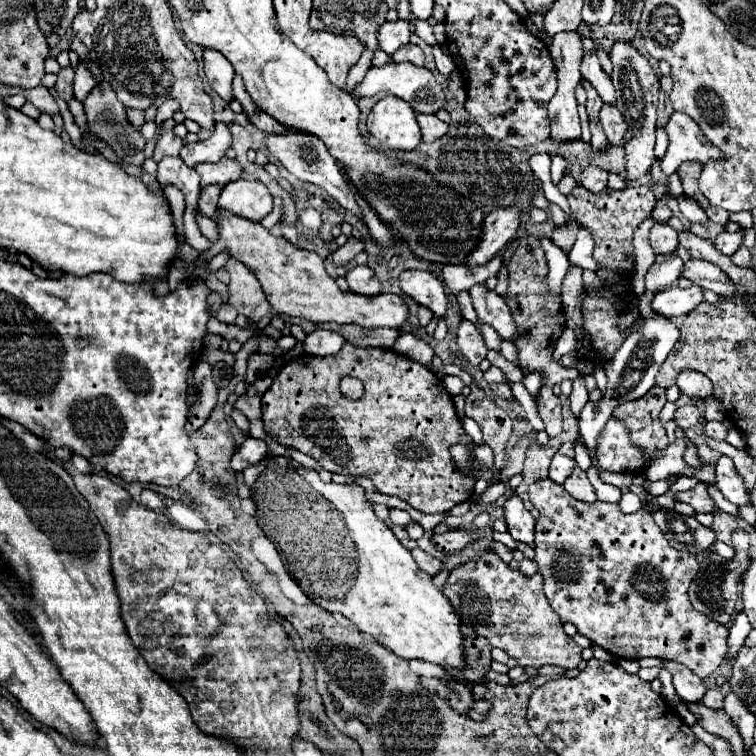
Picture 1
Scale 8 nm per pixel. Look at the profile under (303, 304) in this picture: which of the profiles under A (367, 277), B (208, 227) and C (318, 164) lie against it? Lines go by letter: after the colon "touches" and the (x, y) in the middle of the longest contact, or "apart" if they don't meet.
A: touches (363, 294)
B: touches (217, 232)
C: apart

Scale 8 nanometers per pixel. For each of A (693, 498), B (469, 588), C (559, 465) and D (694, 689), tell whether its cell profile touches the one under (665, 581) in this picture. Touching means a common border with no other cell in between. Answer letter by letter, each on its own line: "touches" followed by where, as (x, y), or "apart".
A: apart
B: touches (547, 600)
C: touches (554, 481)
D: touches (685, 666)

